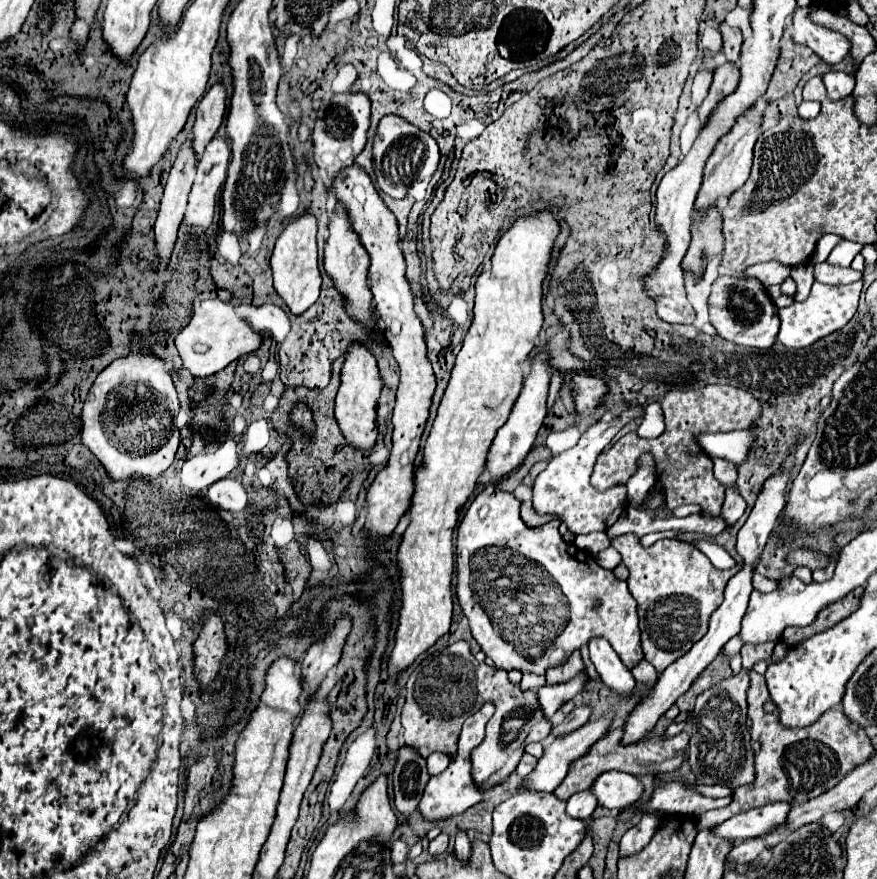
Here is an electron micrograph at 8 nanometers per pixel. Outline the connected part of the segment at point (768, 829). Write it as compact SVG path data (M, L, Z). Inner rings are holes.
M771 802L759 808L751 808L743 814L737 814L729 818L727 822L713 828L715 834L731 840L749 840L749 838L761 838L777 830L779 826L787 824L789 814L787 802Z

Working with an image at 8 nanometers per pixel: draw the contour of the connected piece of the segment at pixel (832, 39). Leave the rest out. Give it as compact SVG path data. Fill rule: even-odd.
M811 2L807 8L797 8L795 10L793 32L791 32L793 44L811 48L827 64L839 64L841 60L845 60L849 56L847 52L851 48L851 42L847 38L839 36L839 32L835 32L827 26L819 26L809 18L811 8L815 8L817 4L819 2Z

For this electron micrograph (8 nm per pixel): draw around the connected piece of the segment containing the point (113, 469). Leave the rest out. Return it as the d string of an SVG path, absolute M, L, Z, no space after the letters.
M135 334L131 340L131 354L125 358L115 360L111 366L107 366L95 380L95 384L89 390L89 396L83 406L83 430L81 430L81 442L87 446L95 458L105 466L107 474L113 480L127 480L135 474L147 476L149 480L163 474L175 460L175 452L179 448L179 426L175 426L173 418L179 412L179 400L177 390L173 384L173 378L165 370L165 364L157 360L151 352L143 350L141 336Z

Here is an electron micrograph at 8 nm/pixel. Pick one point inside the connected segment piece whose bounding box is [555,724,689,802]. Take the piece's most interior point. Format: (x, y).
(659, 755)

